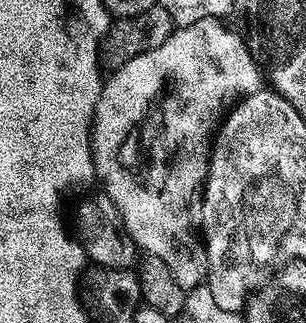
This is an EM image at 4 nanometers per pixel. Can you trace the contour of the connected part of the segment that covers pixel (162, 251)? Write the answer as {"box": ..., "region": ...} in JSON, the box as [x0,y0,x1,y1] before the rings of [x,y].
{"box":[91,20,265,290],"region":[[[202,20],[193,22],[193,26],[176,27],[171,36],[165,38],[165,42],[161,42],[161,46],[157,46],[154,50],[145,50],[145,54],[137,54],[137,58],[129,58],[129,62],[125,62],[125,66],[114,69],[104,79],[101,98],[97,102],[95,117],[91,123],[91,153],[98,183],[103,183],[104,190],[102,191],[108,199],[115,203],[120,212],[120,218],[123,219],[124,230],[134,240],[138,249],[153,258],[161,258],[161,262],[165,262],[165,266],[169,266],[169,270],[173,270],[173,278],[177,278],[177,282],[184,290],[200,287],[207,278],[207,245],[197,231],[197,209],[201,203],[203,186],[207,183],[207,167],[211,165],[213,137],[218,132],[220,123],[227,113],[243,97],[260,91],[265,84],[265,79],[258,65],[255,64],[254,58],[251,57],[242,35],[235,28],[234,32],[225,25],[223,20]]]}

